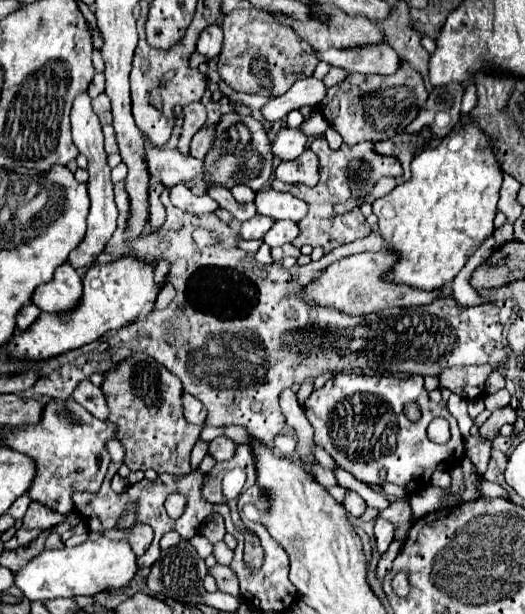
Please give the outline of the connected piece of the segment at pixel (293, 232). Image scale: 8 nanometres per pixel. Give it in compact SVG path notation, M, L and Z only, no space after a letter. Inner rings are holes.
M281 220L271 226L271 230L263 236L263 242L267 242L267 246L271 246L271 248L283 246L287 242L293 242L297 238L297 232L299 232L299 228L295 222Z

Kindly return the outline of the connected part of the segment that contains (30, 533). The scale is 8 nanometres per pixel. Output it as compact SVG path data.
M21 528L21 530L15 532L15 536L11 540L5 542L5 550L13 550L17 546L25 546L25 544L29 544L39 534L41 534L41 530L25 530L25 528Z

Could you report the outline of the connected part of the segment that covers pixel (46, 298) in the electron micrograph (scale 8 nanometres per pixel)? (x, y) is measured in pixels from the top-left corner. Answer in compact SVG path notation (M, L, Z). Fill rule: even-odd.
M65 262L61 264L47 284L35 288L31 302L45 312L67 312L81 298L81 276Z

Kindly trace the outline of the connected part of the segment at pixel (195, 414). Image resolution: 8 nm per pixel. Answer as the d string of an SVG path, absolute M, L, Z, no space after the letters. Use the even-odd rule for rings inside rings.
M183 394L183 406L185 406L185 418L191 422L191 424L199 424L203 426L205 418L207 418L207 410L205 406L191 394Z

